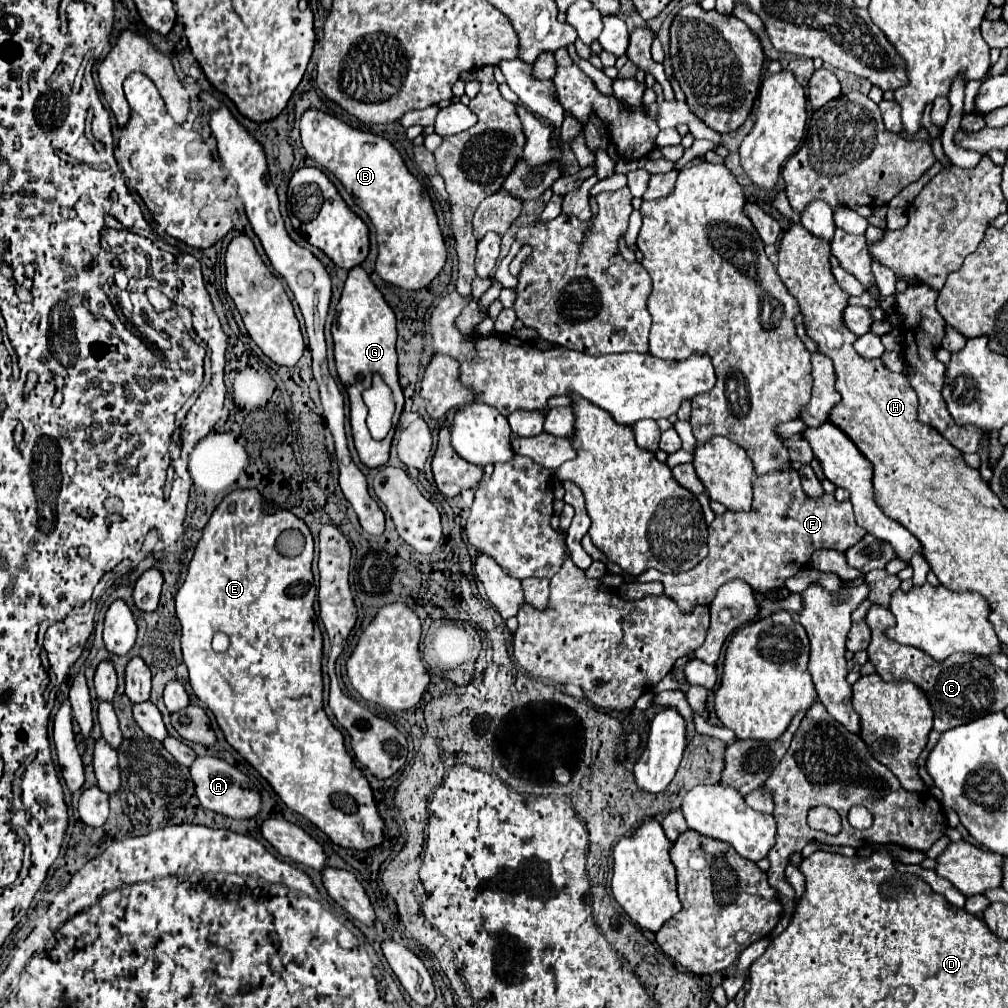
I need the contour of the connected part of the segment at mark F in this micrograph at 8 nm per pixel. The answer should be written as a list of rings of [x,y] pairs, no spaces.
[[[796,469],[756,475],[752,487],[752,511],[726,511],[716,517],[708,527],[710,553],[692,571],[664,575],[650,569],[642,573],[638,581],[660,581],[664,585],[664,595],[670,597],[682,613],[690,613],[696,605],[710,605],[720,585],[734,579],[746,581],[754,593],[776,595],[786,587],[784,583],[788,577],[808,565],[814,551],[836,549],[844,553],[866,535],[854,521],[850,501],[840,503],[832,493],[808,497],[800,487]]]

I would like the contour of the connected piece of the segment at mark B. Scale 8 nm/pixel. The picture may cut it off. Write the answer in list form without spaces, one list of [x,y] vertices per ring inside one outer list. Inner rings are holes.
[[[308,109],[302,115],[300,121],[300,135],[302,145],[310,159],[314,159],[320,167],[334,173],[338,181],[344,185],[344,189],[354,197],[354,203],[366,211],[370,221],[376,227],[376,241],[378,241],[378,259],[376,259],[376,273],[390,285],[396,285],[400,289],[418,291],[432,283],[432,279],[442,271],[446,263],[446,243],[438,225],[438,217],[432,209],[430,195],[420,185],[416,177],[406,169],[400,153],[382,137],[364,133],[358,129],[352,129],[344,121],[326,115],[316,109]]]

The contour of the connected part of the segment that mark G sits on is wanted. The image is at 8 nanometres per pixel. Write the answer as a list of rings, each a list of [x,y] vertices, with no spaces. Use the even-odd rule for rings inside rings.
[[[354,267],[348,273],[342,299],[336,307],[336,319],[332,323],[332,337],[334,337],[334,359],[338,377],[342,385],[348,391],[350,399],[350,425],[352,425],[352,437],[358,451],[360,461],[376,469],[388,461],[392,433],[384,441],[374,441],[368,427],[366,427],[366,405],[362,403],[362,391],[370,387],[372,373],[380,373],[384,383],[392,389],[398,413],[404,407],[404,393],[398,383],[398,369],[396,369],[396,317],[390,305],[384,301],[382,293],[376,289],[376,285],[370,281],[368,273],[362,267]]]

